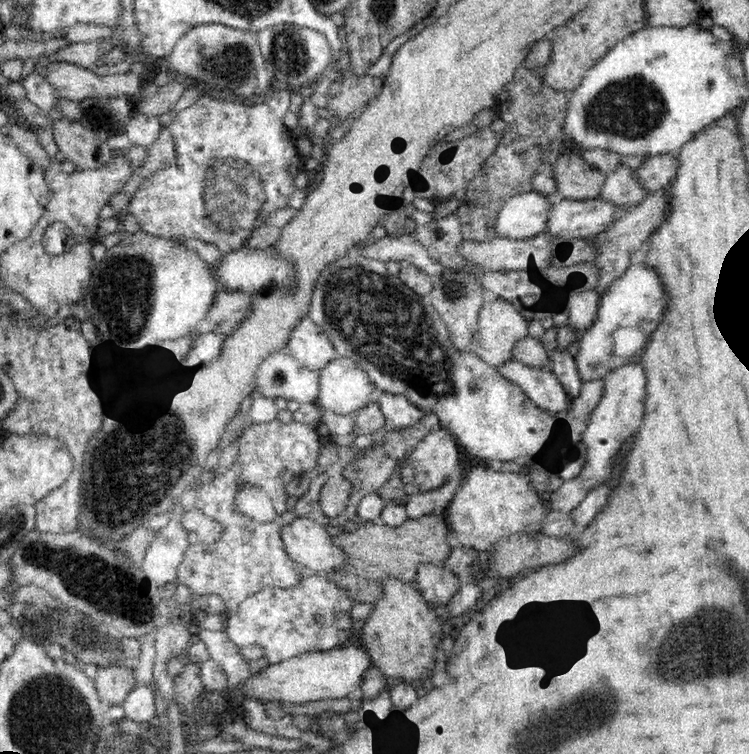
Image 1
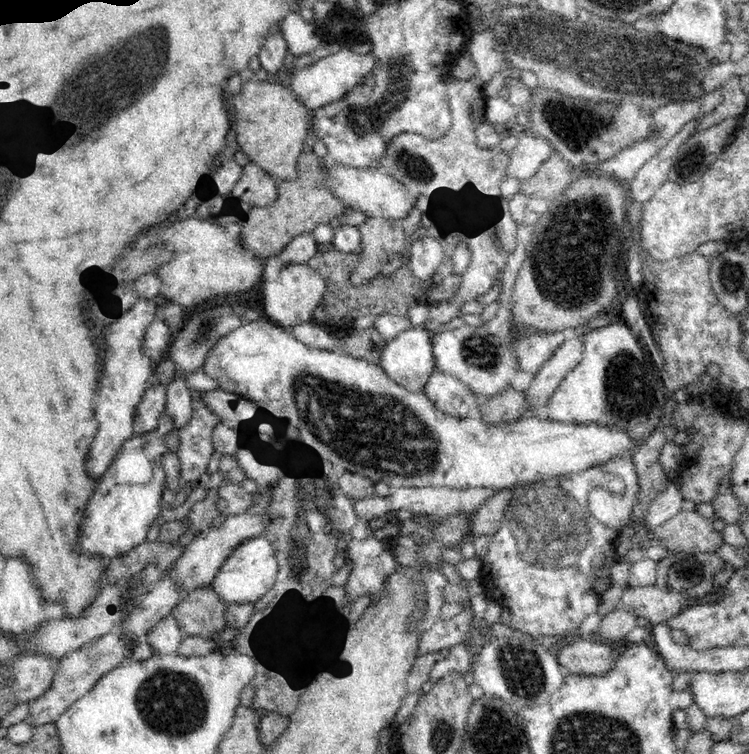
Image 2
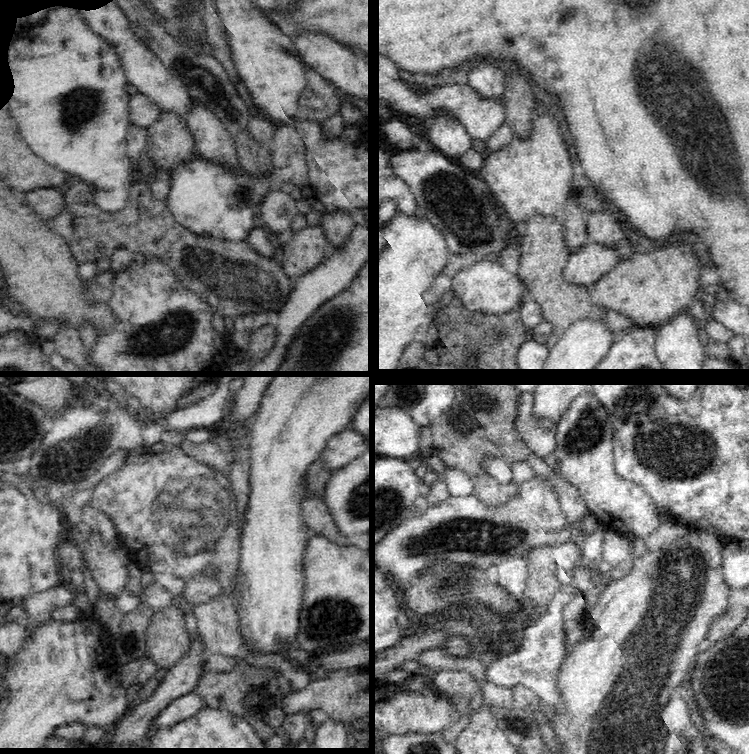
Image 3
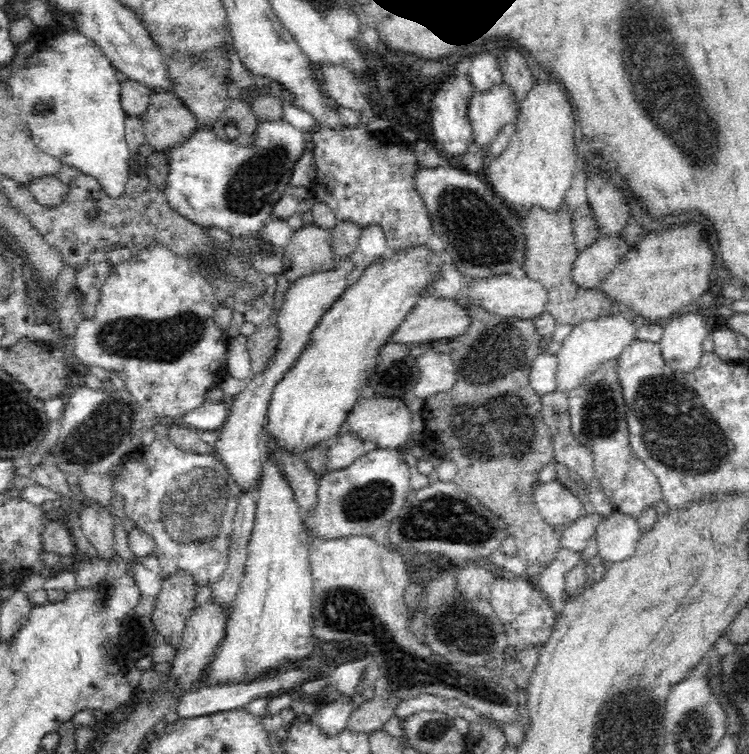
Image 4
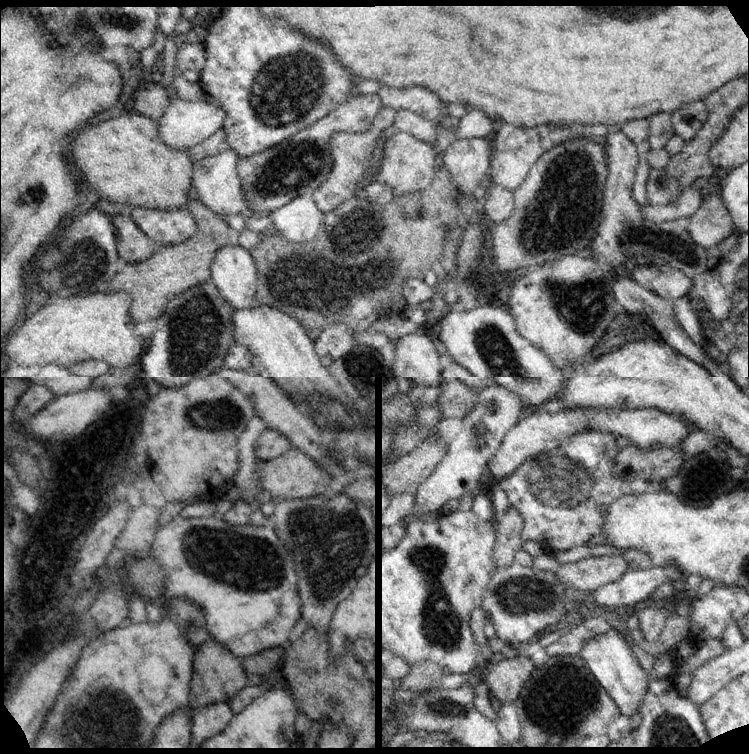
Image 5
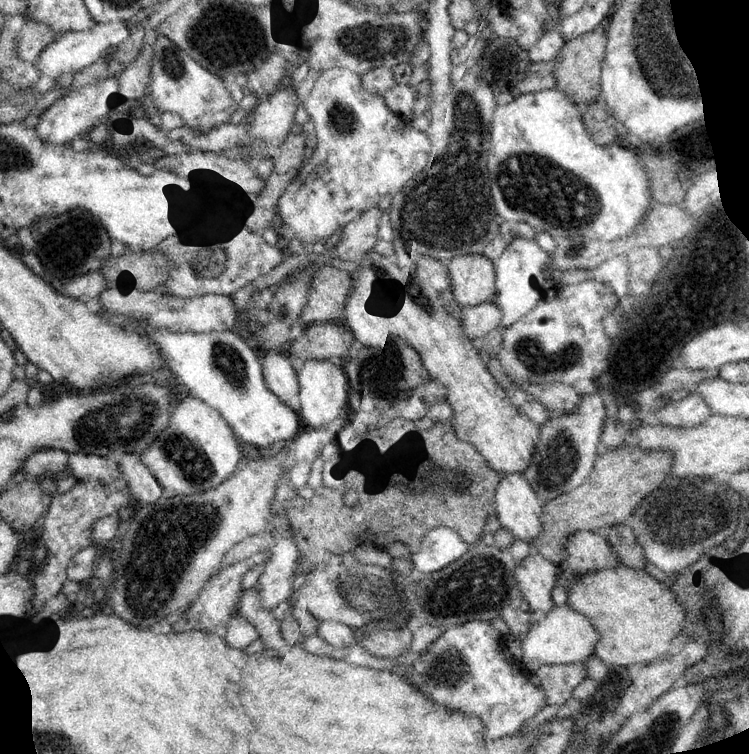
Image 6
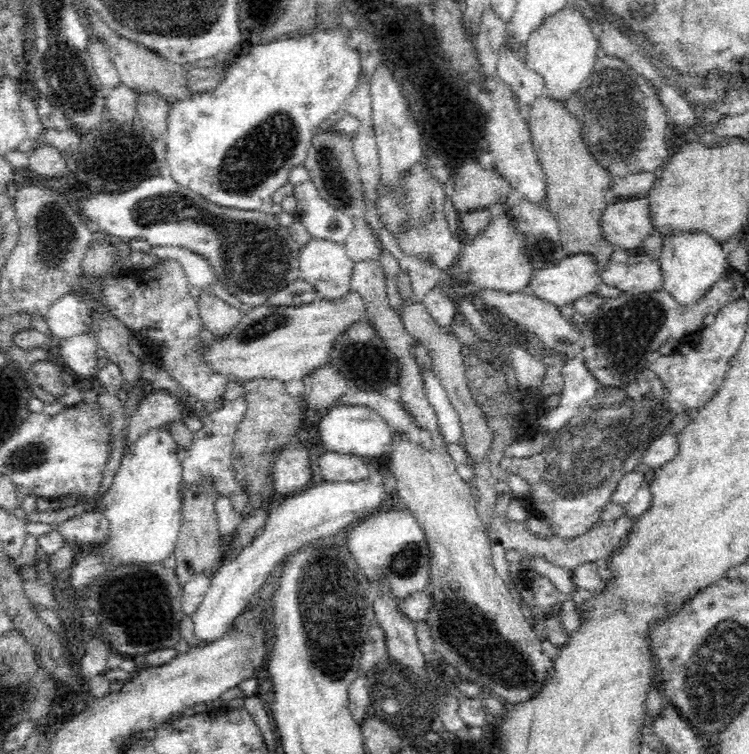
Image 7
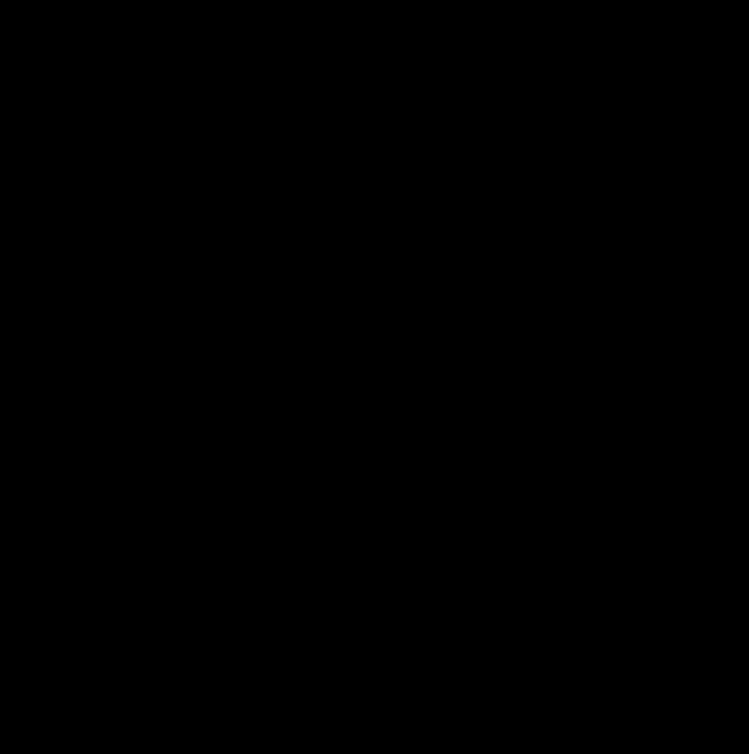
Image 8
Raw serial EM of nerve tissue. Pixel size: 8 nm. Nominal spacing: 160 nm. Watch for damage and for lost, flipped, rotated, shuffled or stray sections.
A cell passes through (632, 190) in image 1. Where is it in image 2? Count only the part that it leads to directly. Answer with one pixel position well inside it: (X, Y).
(164, 637)

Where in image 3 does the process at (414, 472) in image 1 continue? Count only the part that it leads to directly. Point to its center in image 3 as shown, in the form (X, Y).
(485, 287)

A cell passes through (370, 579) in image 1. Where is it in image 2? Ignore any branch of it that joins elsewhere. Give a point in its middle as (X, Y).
(301, 203)

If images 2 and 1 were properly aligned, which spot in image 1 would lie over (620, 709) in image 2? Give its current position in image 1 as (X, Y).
(205, 0)

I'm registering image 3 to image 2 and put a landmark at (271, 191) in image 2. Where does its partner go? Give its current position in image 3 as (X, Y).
(575, 294)

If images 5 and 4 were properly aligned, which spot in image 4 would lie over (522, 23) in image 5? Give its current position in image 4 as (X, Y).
(644, 659)

